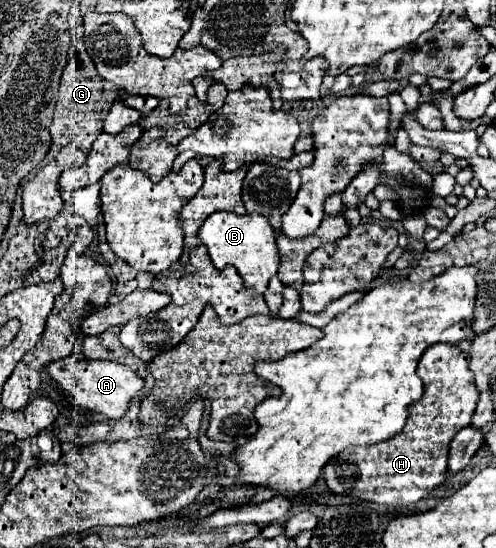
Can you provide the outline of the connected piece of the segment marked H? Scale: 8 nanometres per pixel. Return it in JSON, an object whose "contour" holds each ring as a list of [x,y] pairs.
{"contour":[[[448,343],[428,347],[416,373],[424,381],[424,395],[412,403],[412,409],[408,409],[404,429],[392,437],[392,441],[380,443],[378,447],[384,449],[378,449],[378,455],[368,455],[372,459],[370,463],[364,461],[364,471],[368,473],[358,475],[354,487],[348,491],[350,497],[400,507],[420,501],[446,481],[450,441],[460,429],[470,425],[472,411],[476,409],[478,391],[474,385],[474,373],[468,369],[468,353],[458,345]]]}

